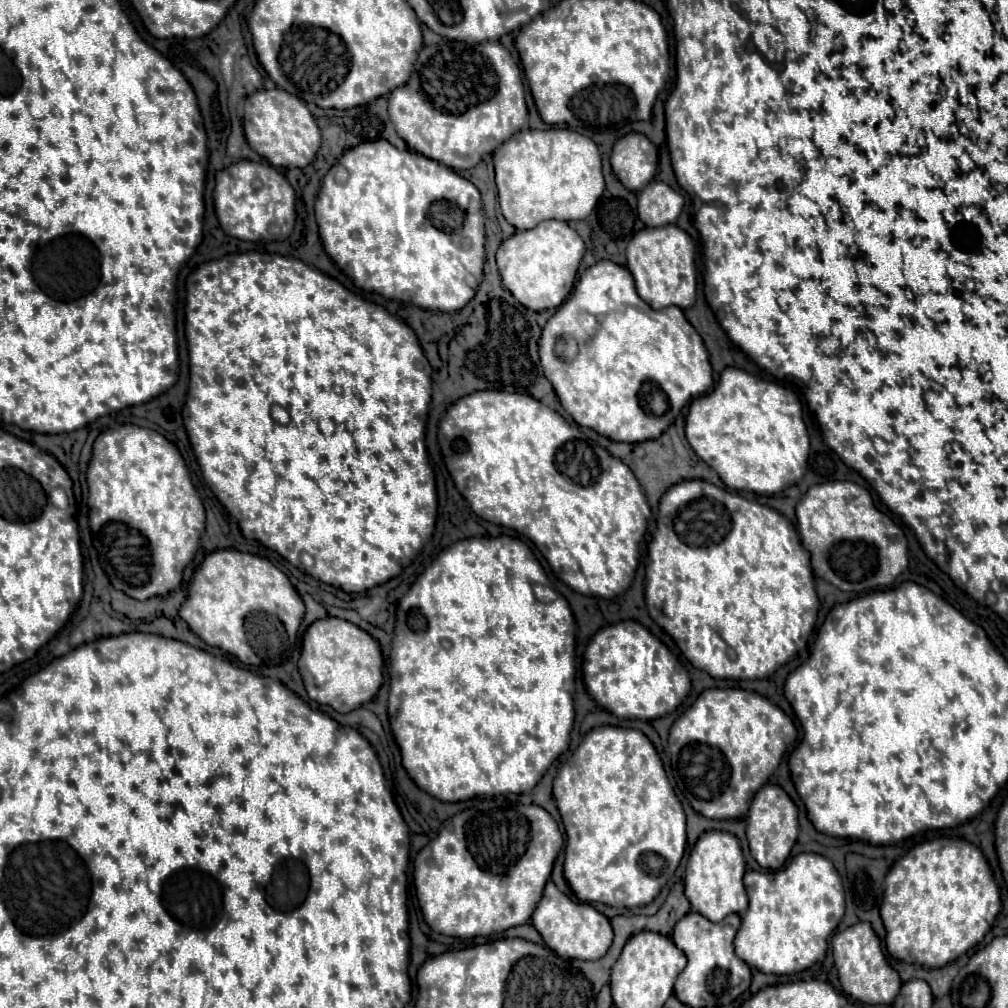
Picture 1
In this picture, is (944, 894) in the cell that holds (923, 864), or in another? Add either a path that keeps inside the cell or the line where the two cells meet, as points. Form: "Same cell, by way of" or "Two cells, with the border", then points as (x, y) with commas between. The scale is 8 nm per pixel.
Same cell, by way of (932, 879)

